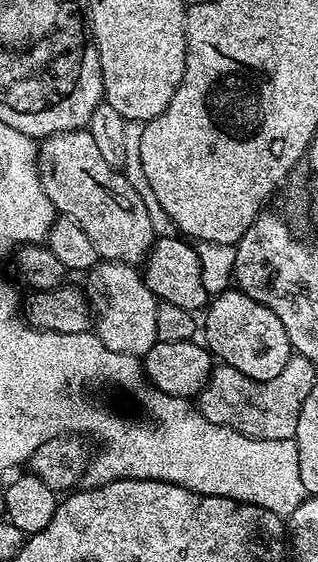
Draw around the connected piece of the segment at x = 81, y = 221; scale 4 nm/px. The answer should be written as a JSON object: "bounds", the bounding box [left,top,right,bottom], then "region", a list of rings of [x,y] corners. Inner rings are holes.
{"bounds":[38,132,154,266],"region":[[[55,132],[53,136],[47,137],[38,148],[38,167],[46,198],[50,198],[59,215],[74,218],[74,222],[86,230],[86,238],[94,242],[94,250],[101,261],[116,261],[133,266],[145,263],[154,241],[152,219],[146,210],[146,202],[139,191],[136,193],[137,185],[121,169],[110,166],[110,162],[102,158],[89,132]]]}

